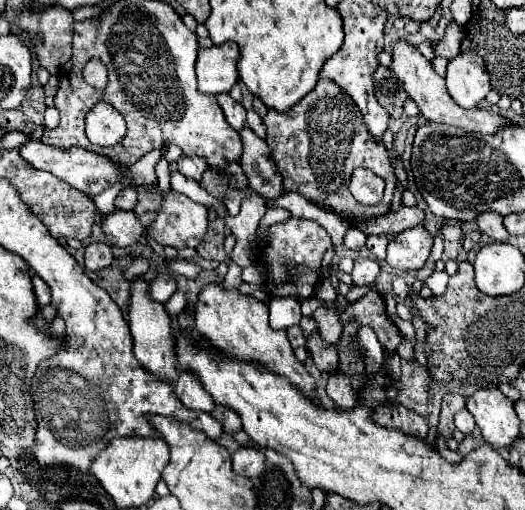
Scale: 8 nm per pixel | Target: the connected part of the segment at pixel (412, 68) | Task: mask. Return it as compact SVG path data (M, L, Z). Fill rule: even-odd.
M400 40L394 44L392 48L392 64L388 66L390 72L404 84L404 90L408 94L410 100L416 102L416 106L420 108L422 116L428 120L428 122L440 122L440 124L450 124L450 126L458 126L466 132L480 132L480 134L492 134L496 132L500 126L508 124L506 118L494 114L492 110L486 110L486 108L474 108L474 110L464 110L460 108L452 96L448 94L446 90L446 84L444 84L444 78L438 76L430 64L430 60L426 60L416 46Z

